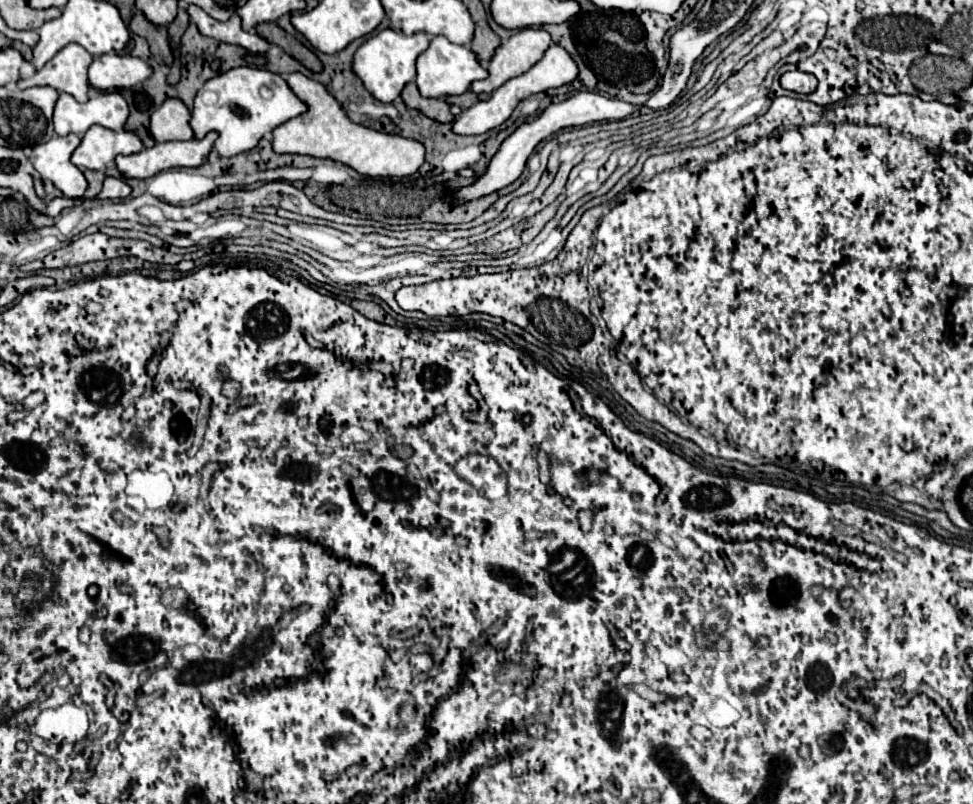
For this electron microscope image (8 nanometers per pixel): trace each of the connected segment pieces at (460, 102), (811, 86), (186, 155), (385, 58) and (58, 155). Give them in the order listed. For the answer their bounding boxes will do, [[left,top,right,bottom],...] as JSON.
[[446,91,480,109],[780,71,818,93],[116,133,216,179],[352,29,430,103],[30,133,88,197]]

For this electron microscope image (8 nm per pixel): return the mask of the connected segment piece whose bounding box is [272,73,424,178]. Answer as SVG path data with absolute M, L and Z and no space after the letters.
M290 73L286 77L288 87L308 105L308 111L278 125L272 135L272 147L276 153L298 153L322 159L340 161L362 175L373 178L404 178L420 169L424 163L424 145L400 135L388 135L350 121L340 103L314 79L302 73Z

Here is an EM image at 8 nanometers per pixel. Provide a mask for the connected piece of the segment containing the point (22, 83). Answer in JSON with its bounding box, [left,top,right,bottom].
[18,43,92,103]

